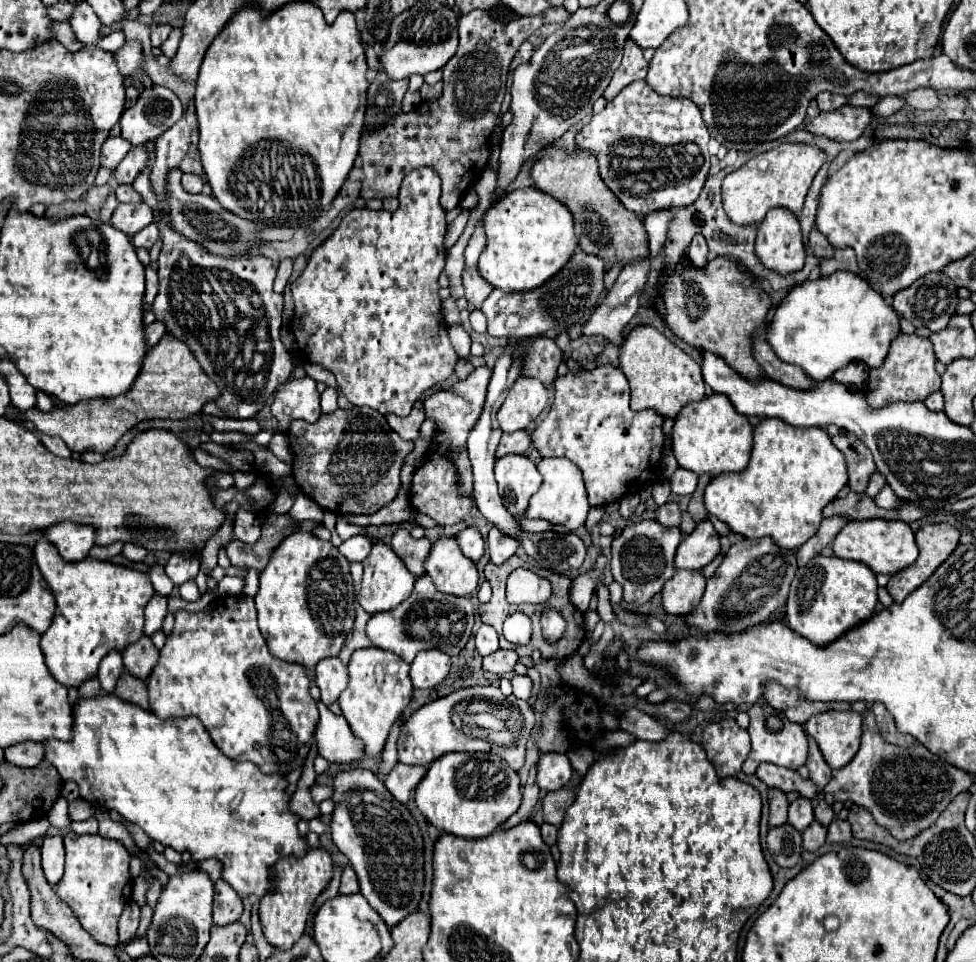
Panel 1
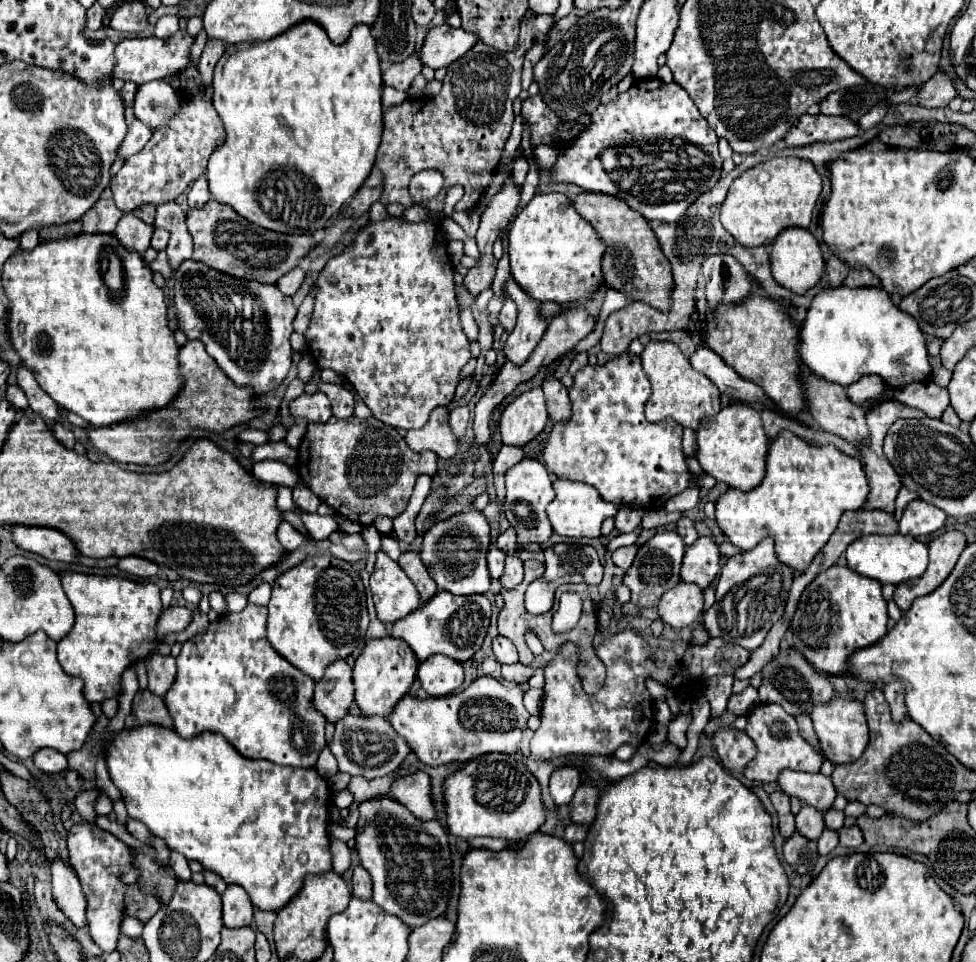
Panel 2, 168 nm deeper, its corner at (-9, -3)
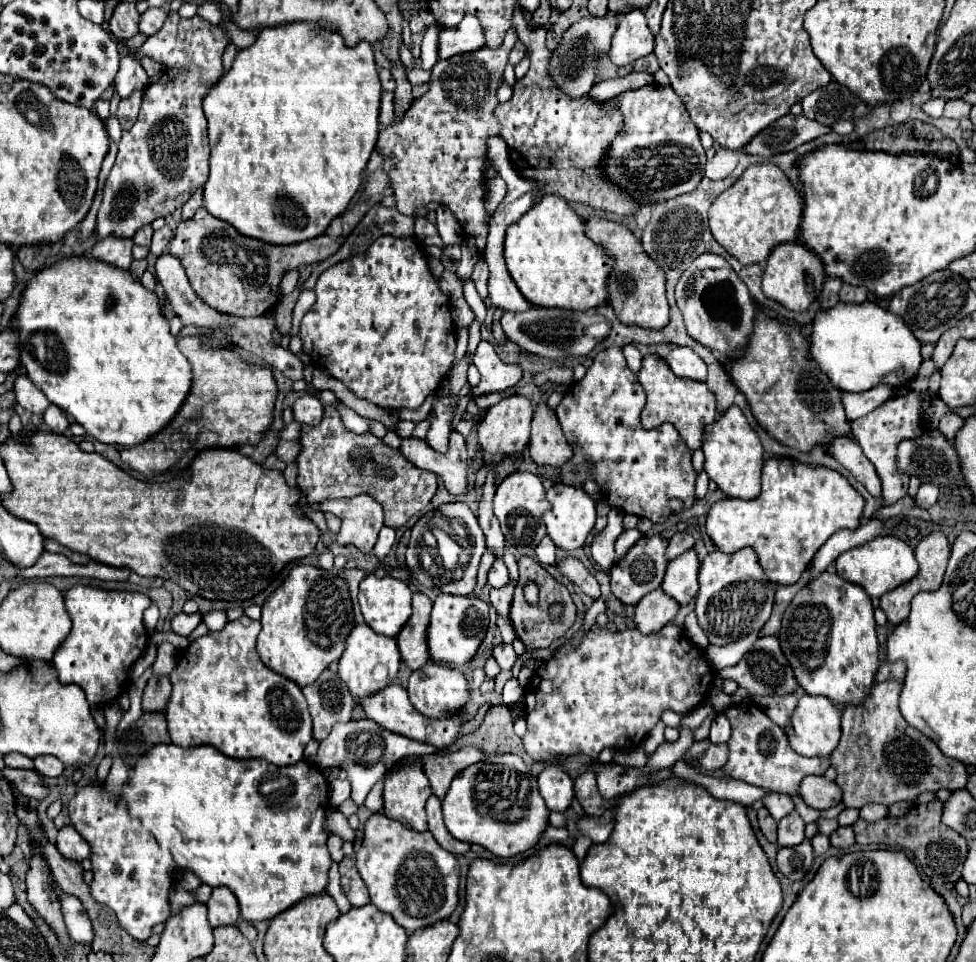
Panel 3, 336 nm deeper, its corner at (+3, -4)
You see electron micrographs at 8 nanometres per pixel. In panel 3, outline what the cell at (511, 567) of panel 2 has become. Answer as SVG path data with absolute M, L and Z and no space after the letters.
M509 581L503 589L491 589L489 599L491 599L491 605L497 609L497 613L507 617L509 605L511 605L511 599L513 599L513 581Z

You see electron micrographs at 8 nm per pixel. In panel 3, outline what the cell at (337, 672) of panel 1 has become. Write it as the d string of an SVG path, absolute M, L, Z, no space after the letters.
M325 669L313 685L303 687L303 695L309 703L313 737L317 741L325 739L335 723L351 719L355 701L335 671Z

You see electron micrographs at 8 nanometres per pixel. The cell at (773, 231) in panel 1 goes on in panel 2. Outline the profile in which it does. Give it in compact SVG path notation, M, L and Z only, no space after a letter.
M787 228L783 236L769 248L771 250L771 272L775 276L775 282L779 282L783 288L791 290L793 294L805 294L813 286L819 284L825 272L825 260L821 252L821 244L817 238L805 230L805 228Z

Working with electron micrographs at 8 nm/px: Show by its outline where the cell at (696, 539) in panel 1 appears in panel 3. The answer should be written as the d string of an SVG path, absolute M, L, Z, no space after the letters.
M695 549L681 553L667 565L661 589L677 599L681 605L689 603L699 591L699 557Z

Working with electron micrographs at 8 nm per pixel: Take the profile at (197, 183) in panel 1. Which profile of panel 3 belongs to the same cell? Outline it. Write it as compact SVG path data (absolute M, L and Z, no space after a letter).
M197 189L189 199L187 203L183 203L183 219L189 219L193 217L193 213L203 205L203 195L201 195L201 189Z

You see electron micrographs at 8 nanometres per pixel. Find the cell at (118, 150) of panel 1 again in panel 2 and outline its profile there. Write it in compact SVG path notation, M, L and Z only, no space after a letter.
M135 118L135 120L129 124L127 136L125 136L125 140L123 140L121 148L119 148L119 156L129 158L133 152L139 152L139 150L149 142L151 134L153 134L153 130L151 130L147 124L143 124L141 120Z

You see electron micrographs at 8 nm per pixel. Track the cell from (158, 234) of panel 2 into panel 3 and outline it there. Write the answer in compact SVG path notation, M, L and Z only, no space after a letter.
M165 225L163 229L159 229L159 231L155 231L155 233L153 233L153 239L151 239L149 251L151 251L155 257L159 257L159 255L165 251L171 235L173 235L173 233L171 233L171 229L169 229L167 225Z

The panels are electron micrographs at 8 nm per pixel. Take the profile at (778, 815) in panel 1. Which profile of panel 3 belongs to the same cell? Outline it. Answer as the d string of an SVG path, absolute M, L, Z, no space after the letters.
M761 807L757 813L759 813L759 827L761 827L761 831L765 833L765 837L771 843L777 843L777 821L769 815L769 811L765 807Z

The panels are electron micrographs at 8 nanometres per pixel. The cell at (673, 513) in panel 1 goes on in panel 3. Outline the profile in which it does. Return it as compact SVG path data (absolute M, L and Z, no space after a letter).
M677 531L671 539L669 539L669 547L667 547L667 559L675 559L677 555L685 553L687 549L693 547L693 537L687 531Z

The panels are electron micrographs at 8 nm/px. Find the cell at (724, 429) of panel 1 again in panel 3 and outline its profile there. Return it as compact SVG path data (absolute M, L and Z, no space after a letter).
M731 405L719 421L707 427L703 441L703 453L705 453L705 471L711 481L717 483L717 487L727 497L739 497L739 499L753 499L761 493L761 467L763 467L763 447L757 437L757 433L749 427L745 415L737 405Z

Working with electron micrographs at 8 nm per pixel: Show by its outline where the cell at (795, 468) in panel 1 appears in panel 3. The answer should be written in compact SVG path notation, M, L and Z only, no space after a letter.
M771 457L763 465L761 493L755 499L721 499L711 505L707 515L707 535L723 553L735 553L743 547L753 547L759 555L759 563L767 573L769 581L779 585L793 585L819 547L839 529L859 527L863 515L863 497L851 487L847 477L825 467L825 465L805 465L785 457Z

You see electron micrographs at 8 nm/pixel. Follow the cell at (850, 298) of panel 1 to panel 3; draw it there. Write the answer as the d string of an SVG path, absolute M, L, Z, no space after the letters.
M865 301L865 303L841 303L835 305L835 309L821 309L815 315L813 321L813 331L809 337L809 349L807 349L807 357L811 357L819 369L823 369L823 373L827 373L829 381L841 389L841 391L867 391L877 387L879 383L887 383L891 387L901 387L901 385L909 385L921 365L921 343L915 339L915 335L911 333L911 329L907 329L907 325L903 323L901 317L895 317L891 311L885 311L883 307L879 307L873 301Z

